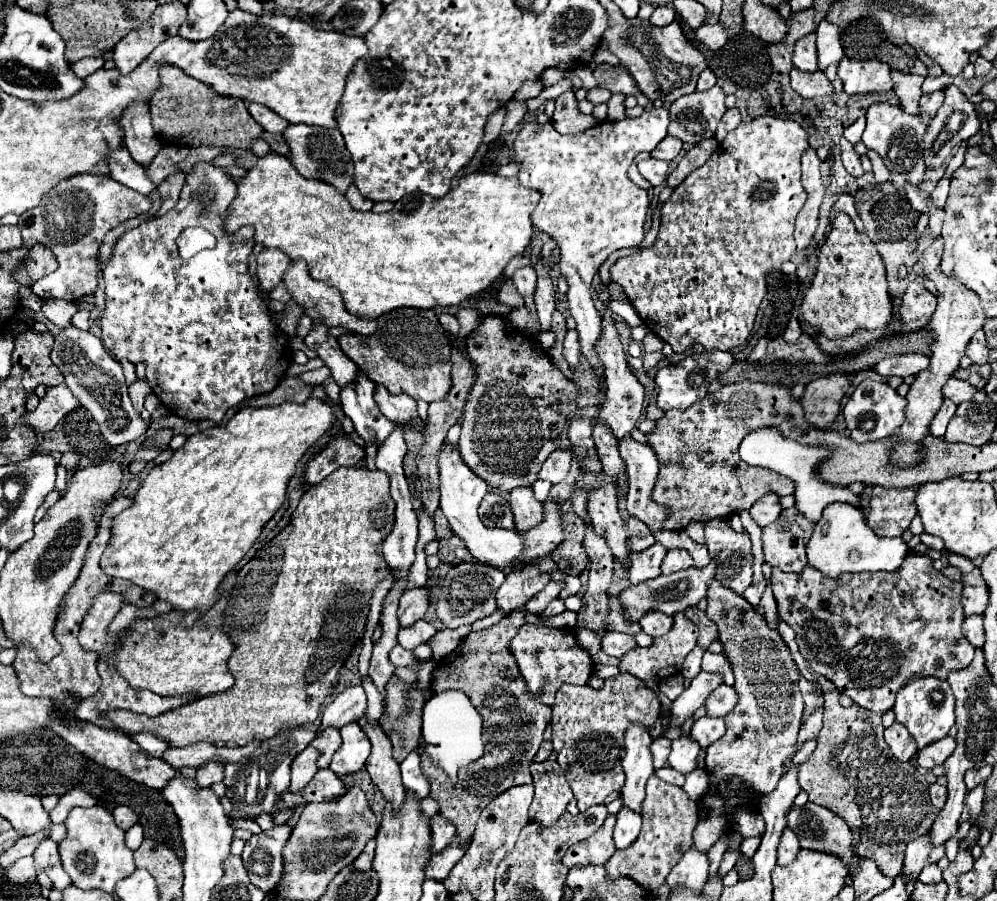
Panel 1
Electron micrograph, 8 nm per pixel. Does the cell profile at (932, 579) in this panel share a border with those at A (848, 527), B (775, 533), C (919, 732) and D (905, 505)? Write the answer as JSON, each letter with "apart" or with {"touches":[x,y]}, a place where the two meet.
{"A":{"touches":[857,572]},"B":{"touches":[788,572]},"C":{"touches":[911,680]},"D":"apart"}

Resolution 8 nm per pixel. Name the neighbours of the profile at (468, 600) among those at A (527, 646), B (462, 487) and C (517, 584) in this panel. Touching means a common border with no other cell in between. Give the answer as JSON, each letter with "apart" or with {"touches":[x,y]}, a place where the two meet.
{"A":"apart","B":{"touches":[489,565]},"C":{"touches":[496,591]}}

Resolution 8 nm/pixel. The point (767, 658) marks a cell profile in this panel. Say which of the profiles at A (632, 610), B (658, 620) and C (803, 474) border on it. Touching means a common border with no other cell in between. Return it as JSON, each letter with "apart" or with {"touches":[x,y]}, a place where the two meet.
{"A":{"touches":[707,585]},"B":"apart","C":"apart"}

